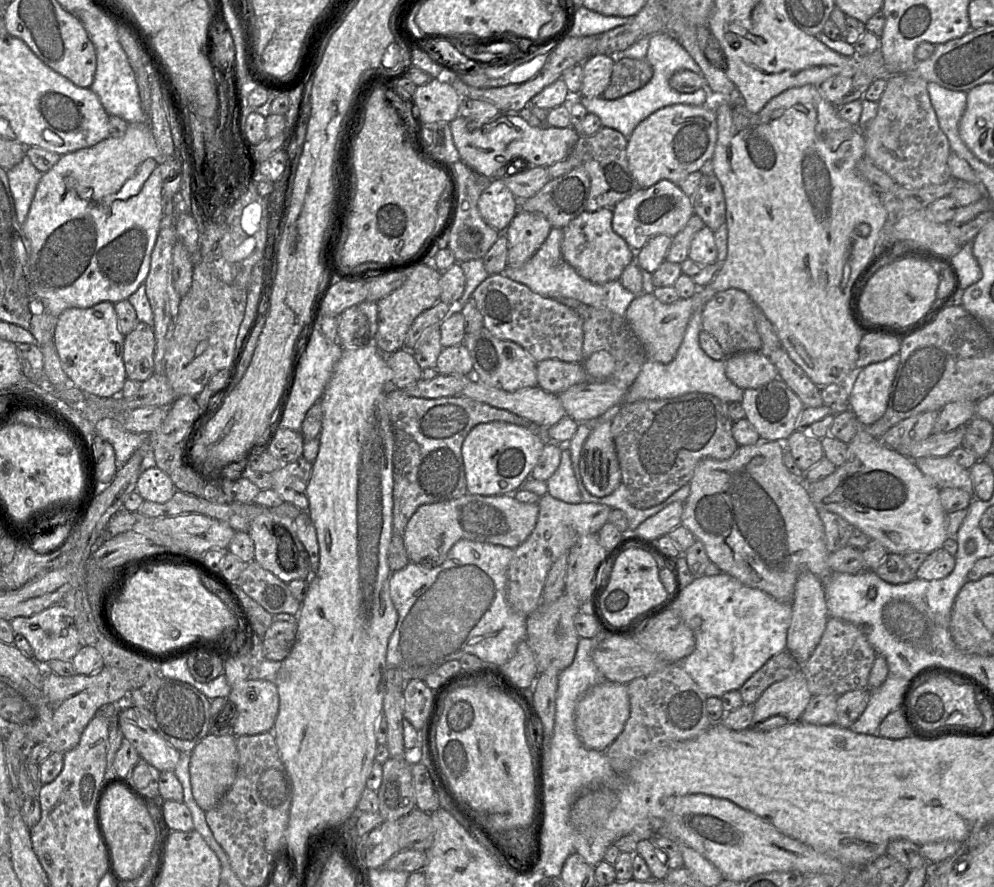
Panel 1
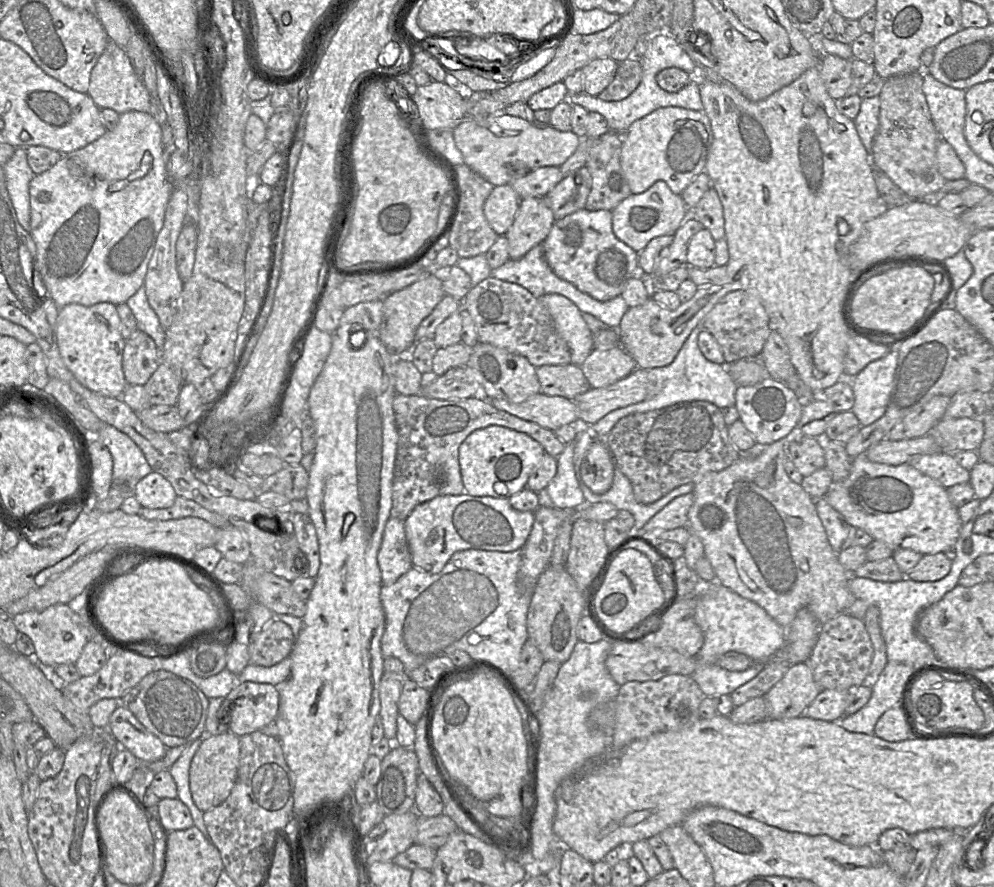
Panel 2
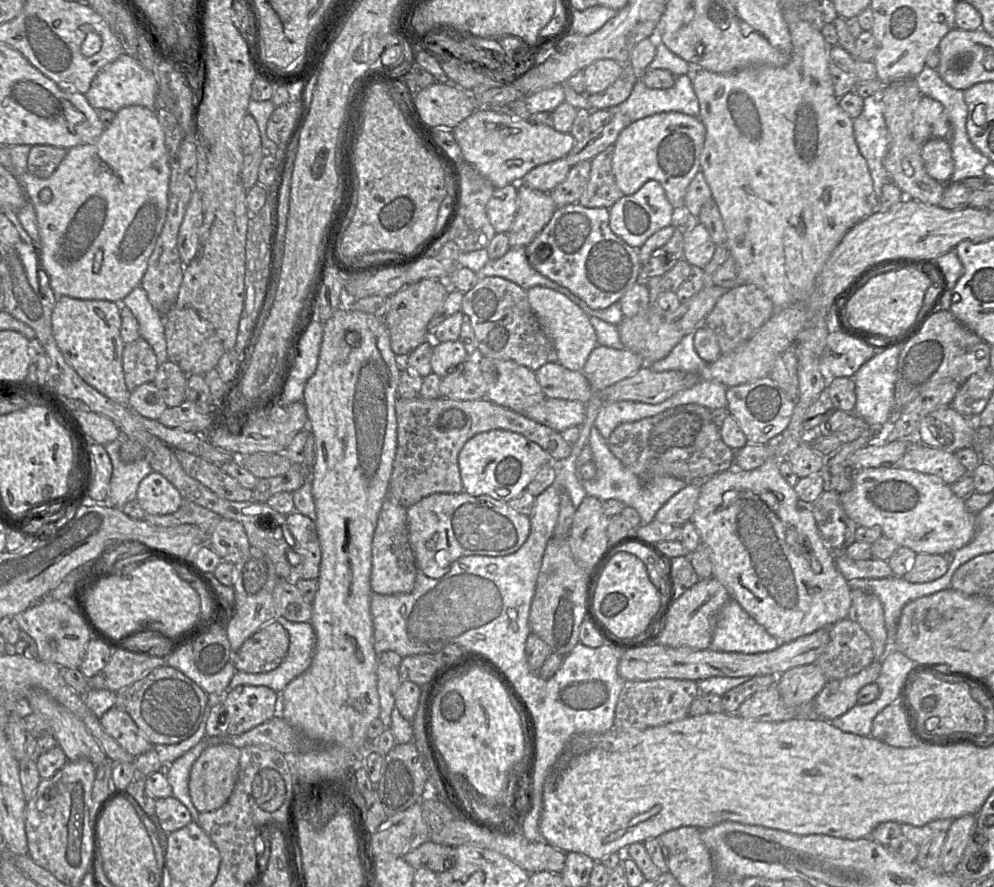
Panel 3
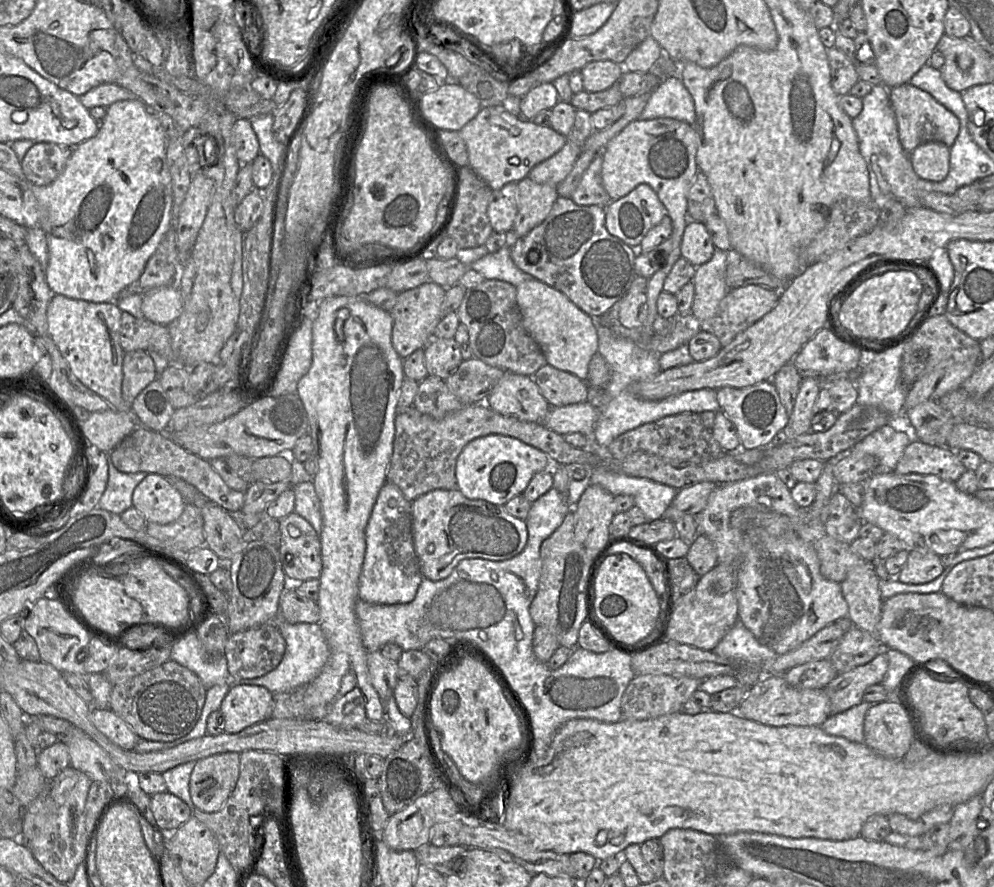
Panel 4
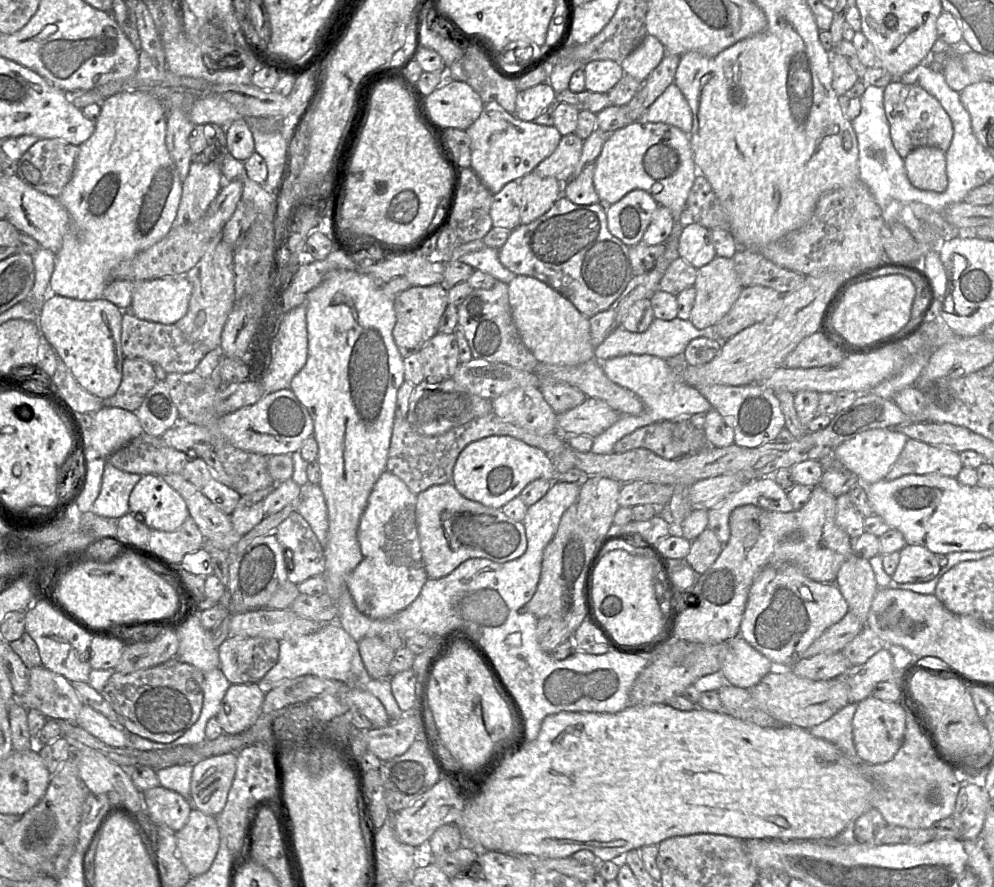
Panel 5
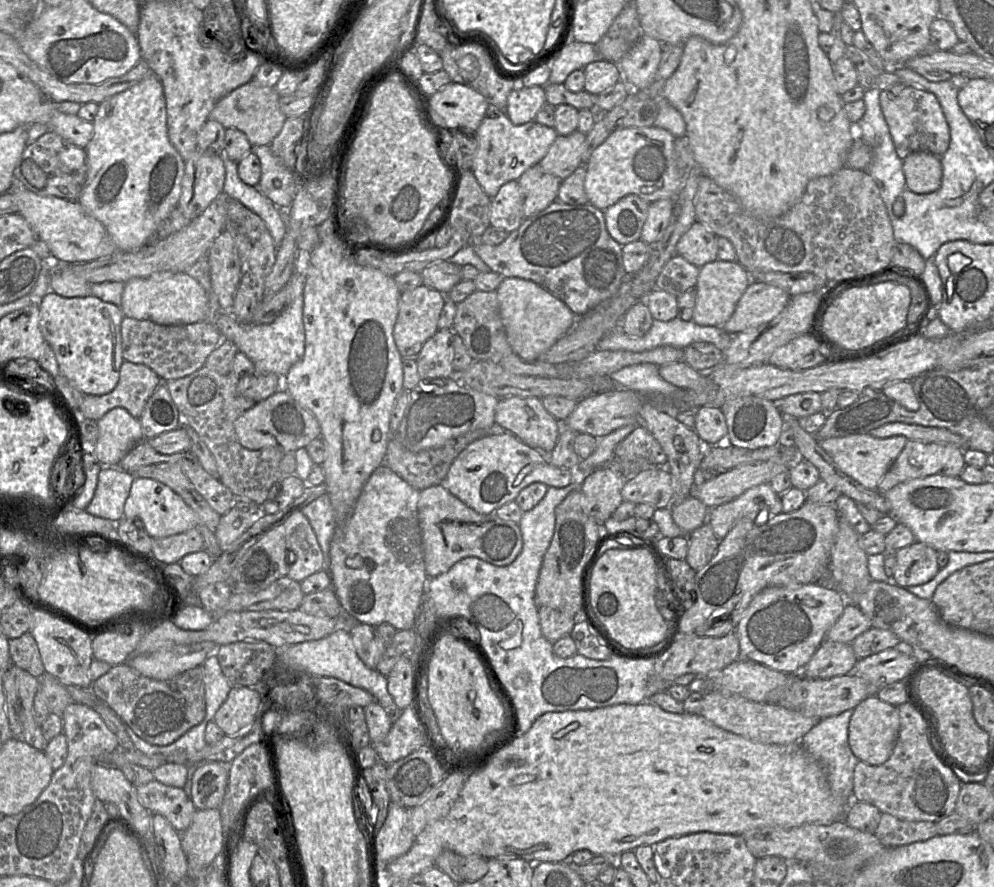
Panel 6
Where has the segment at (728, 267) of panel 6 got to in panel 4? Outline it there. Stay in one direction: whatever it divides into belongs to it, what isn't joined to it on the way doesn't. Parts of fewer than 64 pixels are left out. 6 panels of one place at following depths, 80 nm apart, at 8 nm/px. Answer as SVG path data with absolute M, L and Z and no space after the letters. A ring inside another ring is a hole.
M715 249L712 258L696 268L693 277L695 296L691 314L706 324L717 313L730 288L725 280L727 251Z

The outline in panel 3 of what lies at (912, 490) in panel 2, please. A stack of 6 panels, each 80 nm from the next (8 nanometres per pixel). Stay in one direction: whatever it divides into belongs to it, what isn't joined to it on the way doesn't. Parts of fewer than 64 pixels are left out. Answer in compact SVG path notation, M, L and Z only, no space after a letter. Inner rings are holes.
M899 466L869 468L853 473L852 488L840 494L840 503L845 513L858 526L879 527L882 534L900 547L918 553L940 554L955 552L968 544L975 535L976 515L968 511L966 501L957 497L950 485L940 478Z

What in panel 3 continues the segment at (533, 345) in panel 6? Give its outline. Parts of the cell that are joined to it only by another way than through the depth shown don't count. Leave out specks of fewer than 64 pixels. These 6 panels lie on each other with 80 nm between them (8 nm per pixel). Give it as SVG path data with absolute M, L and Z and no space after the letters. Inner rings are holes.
M532 287L527 290L527 298L541 328L556 348L557 362L570 370L583 372L588 357L598 345L590 316L567 296L550 288Z

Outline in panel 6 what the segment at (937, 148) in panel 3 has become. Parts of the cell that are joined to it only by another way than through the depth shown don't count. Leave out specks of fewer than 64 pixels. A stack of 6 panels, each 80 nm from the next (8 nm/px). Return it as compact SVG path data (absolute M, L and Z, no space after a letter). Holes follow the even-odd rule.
M916 151L903 159L903 172L908 188L917 194L938 190L942 183L941 156L926 151Z

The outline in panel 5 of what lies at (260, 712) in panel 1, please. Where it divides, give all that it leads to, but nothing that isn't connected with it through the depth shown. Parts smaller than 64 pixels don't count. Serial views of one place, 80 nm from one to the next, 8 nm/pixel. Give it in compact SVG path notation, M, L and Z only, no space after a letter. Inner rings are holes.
M257 683L231 685L216 716L224 733L236 735L248 730L258 719L265 696Z

